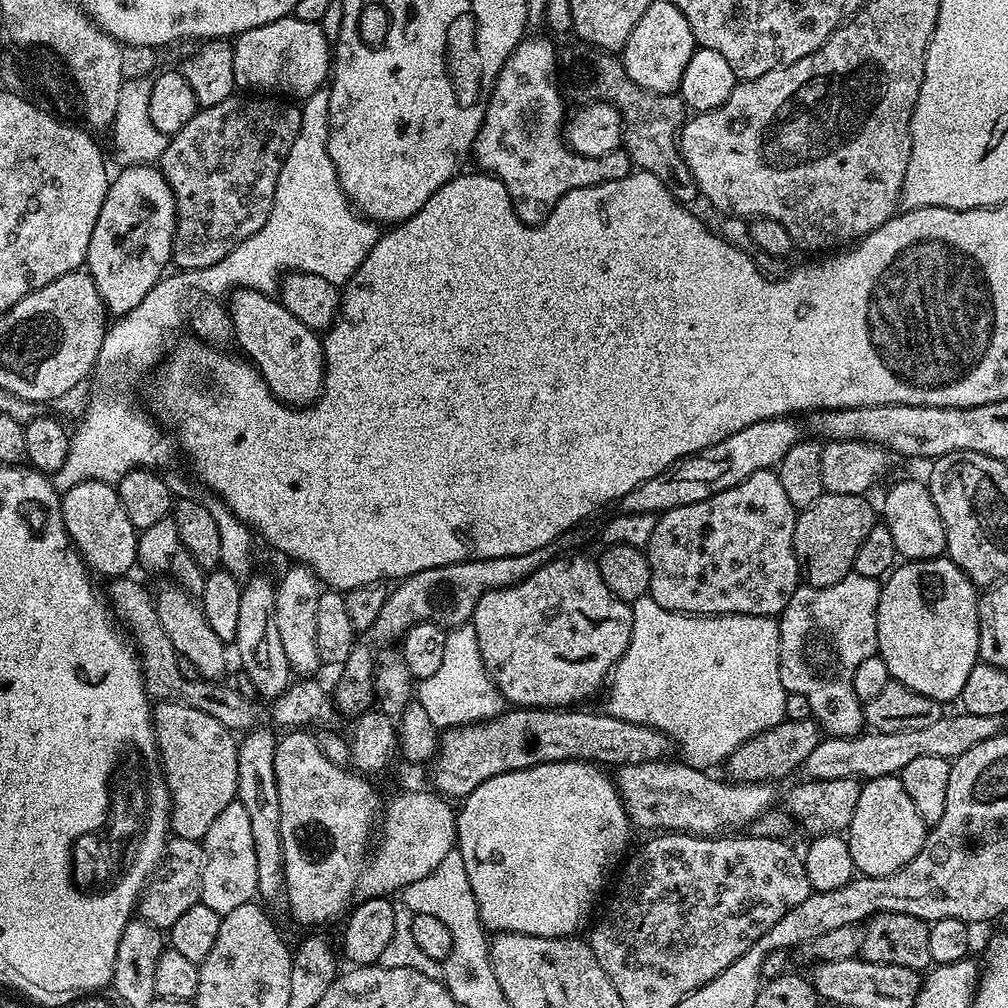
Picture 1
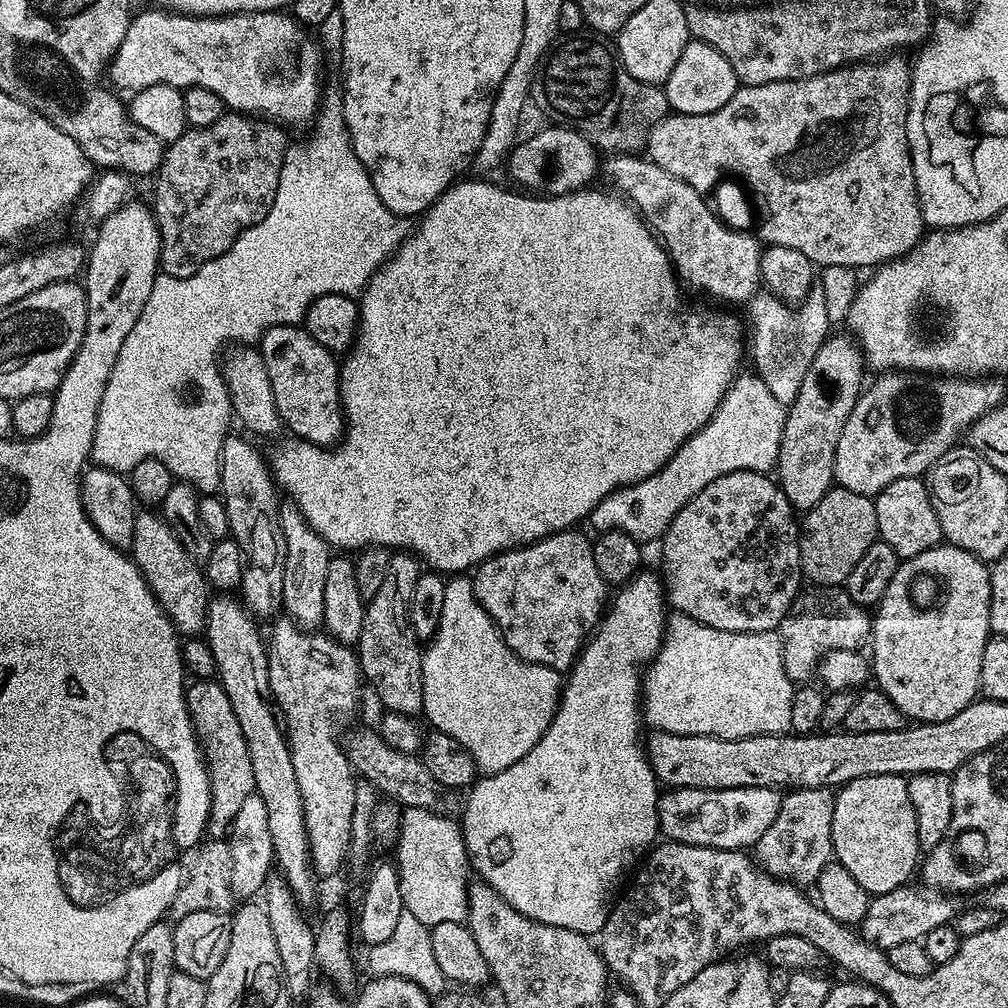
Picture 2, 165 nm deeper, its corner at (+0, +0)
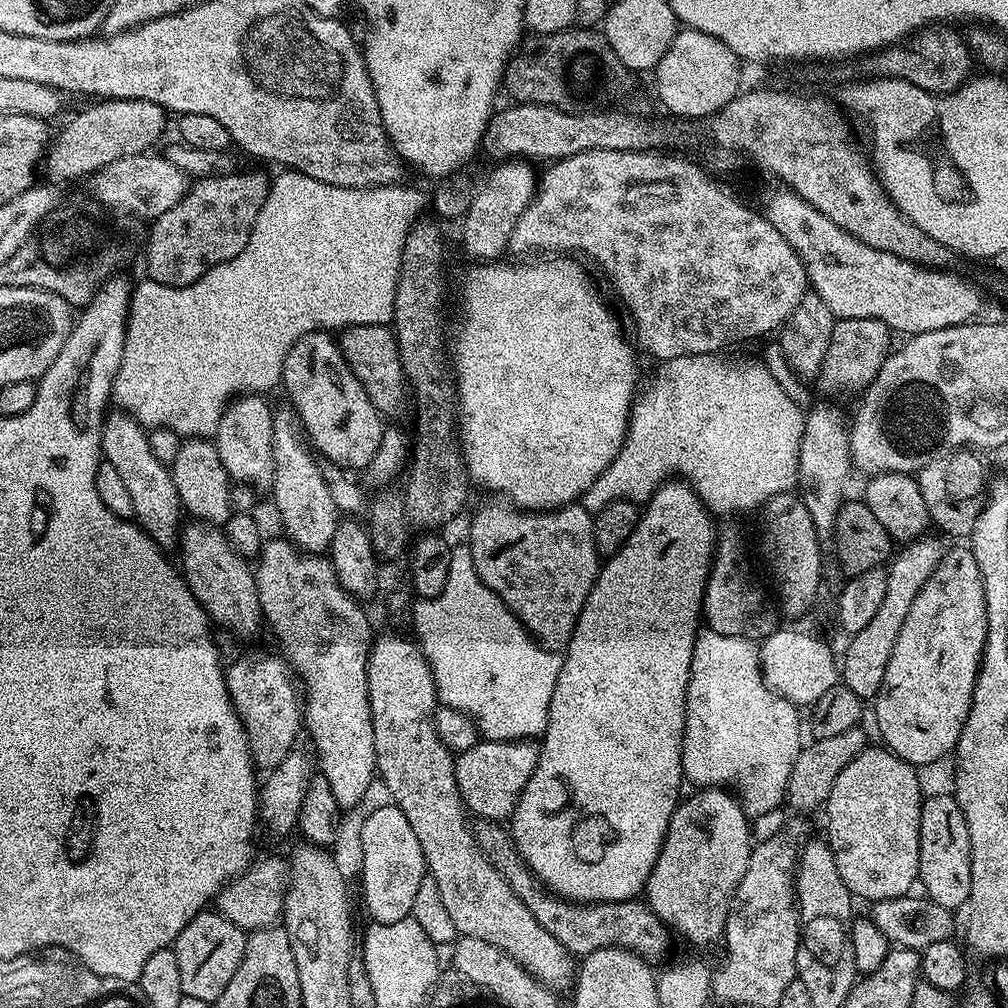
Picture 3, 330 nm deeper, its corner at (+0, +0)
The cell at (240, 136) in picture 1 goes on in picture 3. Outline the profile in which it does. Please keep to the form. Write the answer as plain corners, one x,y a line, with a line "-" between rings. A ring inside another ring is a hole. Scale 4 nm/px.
260,172
240,175
197,179
178,206
151,221
148,249
143,253
148,263
147,279
171,288
185,288
244,249
250,238
250,230
254,230
258,210
262,210
268,197
270,180

